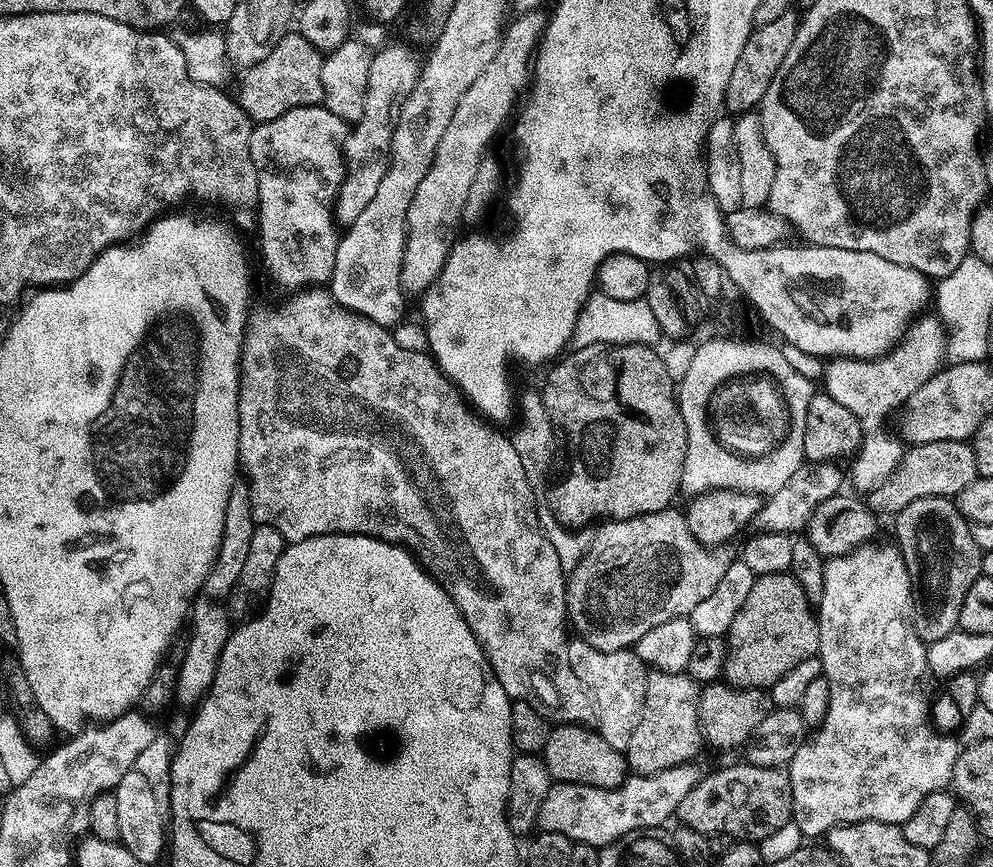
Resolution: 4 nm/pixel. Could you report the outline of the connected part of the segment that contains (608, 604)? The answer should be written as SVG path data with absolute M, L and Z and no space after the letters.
M675 507L664 508L661 512L654 514L642 514L638 518L630 518L629 520L608 520L596 532L596 541L592 545L587 545L586 551L577 561L575 568L571 569L570 575L567 577L568 586L568 619L571 625L577 628L579 639L590 642L590 646L594 646L603 652L613 652L614 650L622 650L623 648L631 649L638 642L638 638L642 638L642 634L646 634L649 630L654 630L654 626L658 626L662 622L670 622L670 618L678 618L679 616L688 616L694 610L694 606L698 606L698 602L703 602L712 591L714 586L718 586L718 581L722 579L722 574L726 574L730 563L729 557L724 557L720 550L711 550L709 547L699 544L694 538L694 534L690 534L688 529L688 521L683 511L676 512Z

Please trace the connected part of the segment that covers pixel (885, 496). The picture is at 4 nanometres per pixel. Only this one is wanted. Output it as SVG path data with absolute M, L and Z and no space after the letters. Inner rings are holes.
M943 440L914 444L903 453L897 468L882 486L867 493L866 503L877 514L895 514L918 498L959 497L960 492L966 490L966 486L970 486L970 482L974 482L977 475L971 443L962 440Z

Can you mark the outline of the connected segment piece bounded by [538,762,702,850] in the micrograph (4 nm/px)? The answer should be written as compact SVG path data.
M696 762L679 764L670 770L662 770L649 776L632 774L629 775L630 778L625 784L624 781L617 783L614 788L599 788L593 784L553 783L552 788L546 794L546 802L542 802L542 810L538 812L539 831L566 834L566 838L570 838L577 844L589 844L599 850L604 845L613 844L618 838L639 828L659 829L659 824L666 823L668 819L671 821L675 817L678 802L682 802L682 798L686 798L686 794L690 794L690 790L698 786L702 775L702 769L698 765L699 763Z

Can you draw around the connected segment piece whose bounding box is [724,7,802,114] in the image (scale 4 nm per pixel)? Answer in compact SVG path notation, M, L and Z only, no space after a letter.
M793 7L767 26L753 27L746 46L742 46L742 58L738 58L738 66L734 66L734 78L730 78L730 86L724 99L724 107L729 113L753 111L763 101L766 90L770 90L770 84L774 82L782 62L786 62L786 54L790 54L790 46L794 46L801 19L801 13Z

